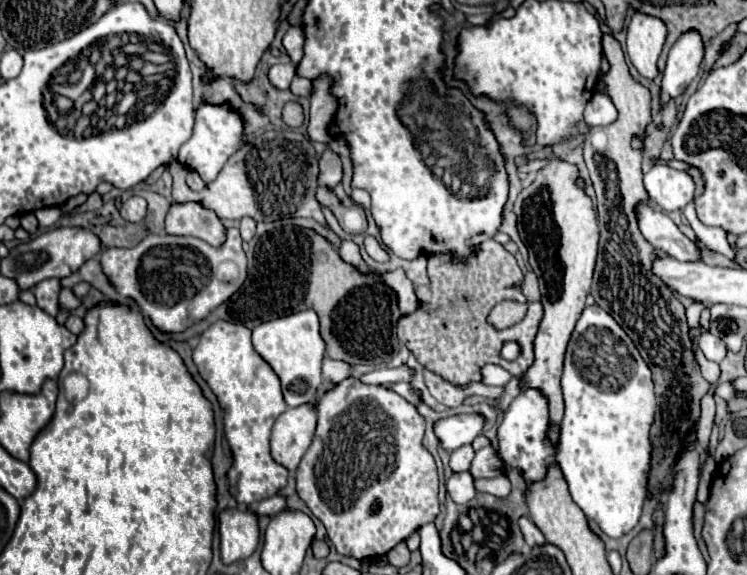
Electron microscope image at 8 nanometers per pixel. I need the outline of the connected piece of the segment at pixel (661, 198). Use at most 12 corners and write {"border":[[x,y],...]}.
{"border":[[653,166],[643,180],[661,210],[681,210],[693,200],[687,172]]}

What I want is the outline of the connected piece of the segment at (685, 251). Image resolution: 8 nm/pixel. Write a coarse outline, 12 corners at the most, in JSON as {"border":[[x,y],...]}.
{"border":[[649,202],[635,206],[645,240],[667,256],[699,262],[701,250]]}

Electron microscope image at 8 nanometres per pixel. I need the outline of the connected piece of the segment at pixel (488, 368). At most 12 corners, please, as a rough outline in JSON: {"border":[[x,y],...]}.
{"border":[[497,364],[481,368],[481,384],[505,386],[511,374]]}

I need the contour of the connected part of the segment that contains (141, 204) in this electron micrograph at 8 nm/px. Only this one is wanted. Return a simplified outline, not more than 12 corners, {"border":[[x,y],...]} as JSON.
{"border":[[131,196],[121,206],[127,222],[141,222],[147,216],[147,202]]}

